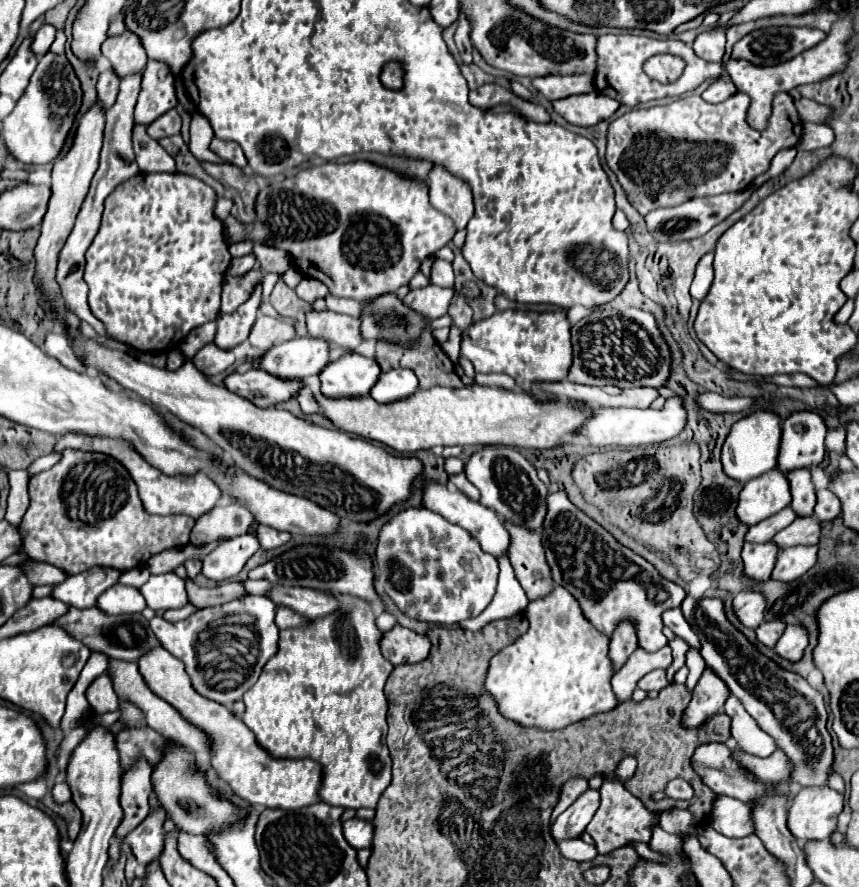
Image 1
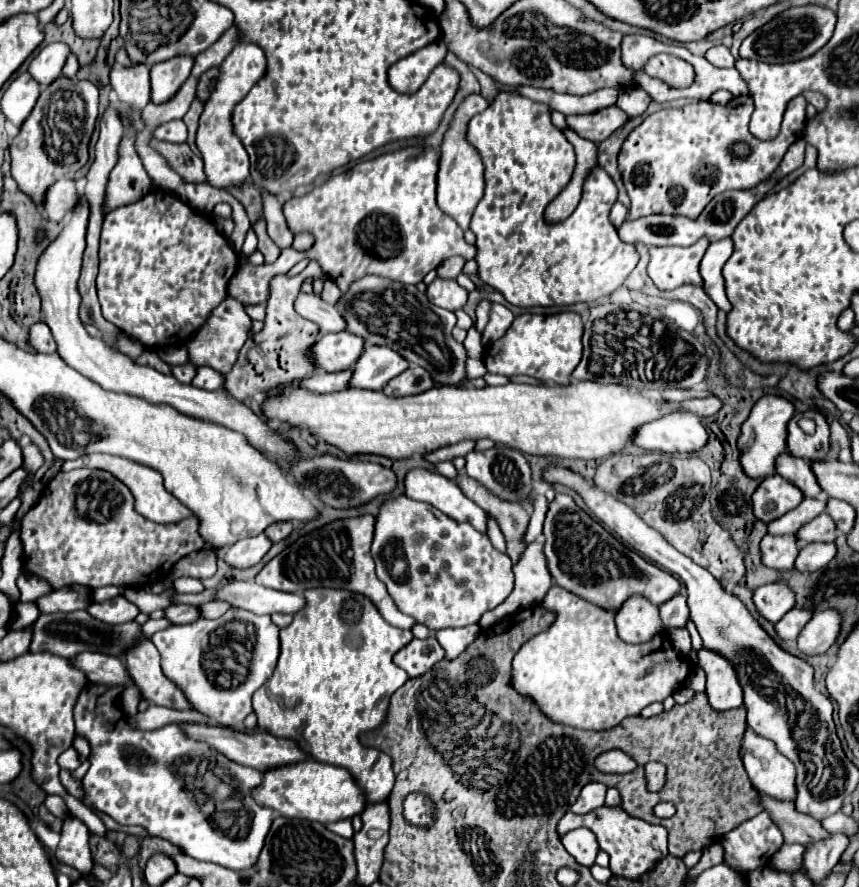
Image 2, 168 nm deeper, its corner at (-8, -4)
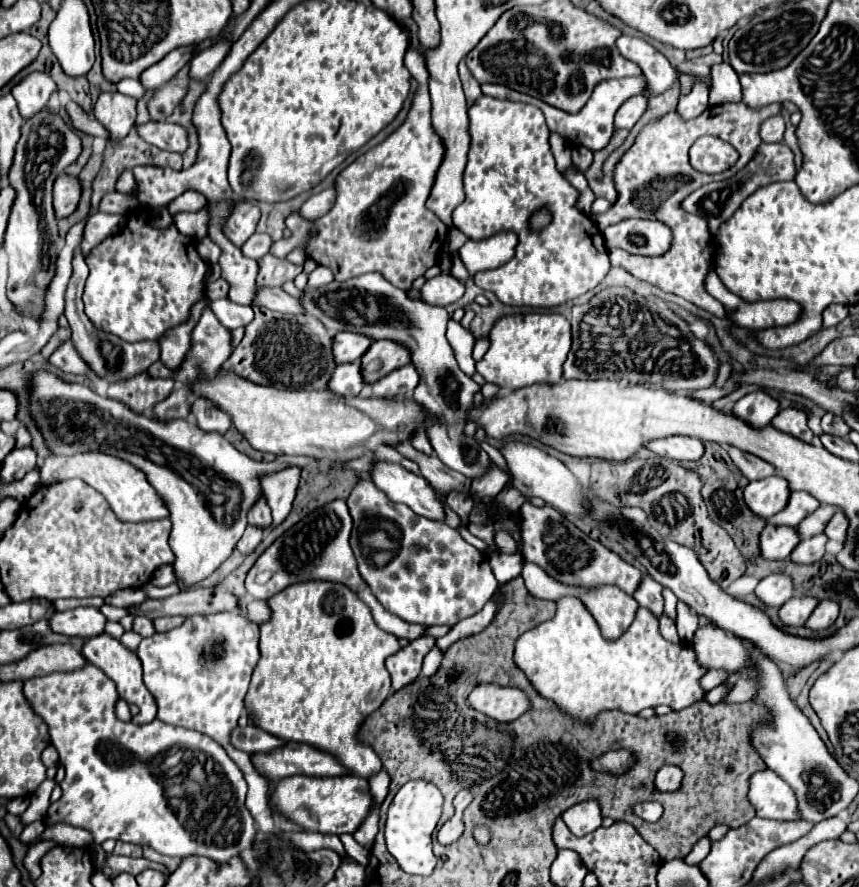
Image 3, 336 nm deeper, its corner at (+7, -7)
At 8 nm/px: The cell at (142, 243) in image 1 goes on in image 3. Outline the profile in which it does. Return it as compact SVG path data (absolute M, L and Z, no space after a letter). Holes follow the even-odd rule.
M135 209L133 213L129 213L125 229L119 235L105 239L87 257L89 279L83 293L85 313L95 327L105 333L117 335L123 341L157 341L167 329L187 321L191 307L203 297L203 279L209 271L207 263L197 255L193 239L181 235L175 225L171 225L171 229L159 231L149 227L147 221L147 209Z

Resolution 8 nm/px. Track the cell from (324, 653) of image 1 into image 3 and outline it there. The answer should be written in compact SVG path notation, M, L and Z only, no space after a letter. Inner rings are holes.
M305 581L305 583L295 583L295 585L289 585L287 589L283 589L281 593L273 595L271 599L267 599L267 605L271 609L271 619L267 623L259 623L259 653L261 653L261 659L257 663L257 667L253 669L253 679L251 679L251 687L249 687L249 693L245 697L245 707L247 711L257 717L255 721L259 723L259 727L275 737L281 737L285 741L297 741L297 743L309 743L317 749L323 749L331 755L335 755L349 771L353 771L353 775L359 775L359 777L365 777L369 779L373 773L377 773L381 769L381 761L377 757L377 753L373 751L371 745L363 745L359 743L357 739L357 733L363 725L363 721L373 713L377 711L383 701L391 695L391 677L385 669L385 659L393 653L397 653L397 649L403 649L409 641L407 639L399 639L383 629L379 629L373 621L373 615L369 611L369 607L349 589L349 587L343 587L343 583L331 583L331 581Z

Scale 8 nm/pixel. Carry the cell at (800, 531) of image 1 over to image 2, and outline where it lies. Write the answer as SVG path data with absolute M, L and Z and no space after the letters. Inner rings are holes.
M822 512L820 516L816 516L800 528L800 532L796 534L797 545L802 549L810 542L834 542L836 534L838 530L834 526L834 520L826 512Z

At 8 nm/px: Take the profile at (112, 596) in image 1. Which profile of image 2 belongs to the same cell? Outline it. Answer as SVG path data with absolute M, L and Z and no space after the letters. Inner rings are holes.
M116 596L116 598L106 600L106 602L94 602L94 604L90 604L88 612L96 620L106 622L106 624L130 622L140 614L140 610L134 608L134 604L130 600L126 600L124 596Z

